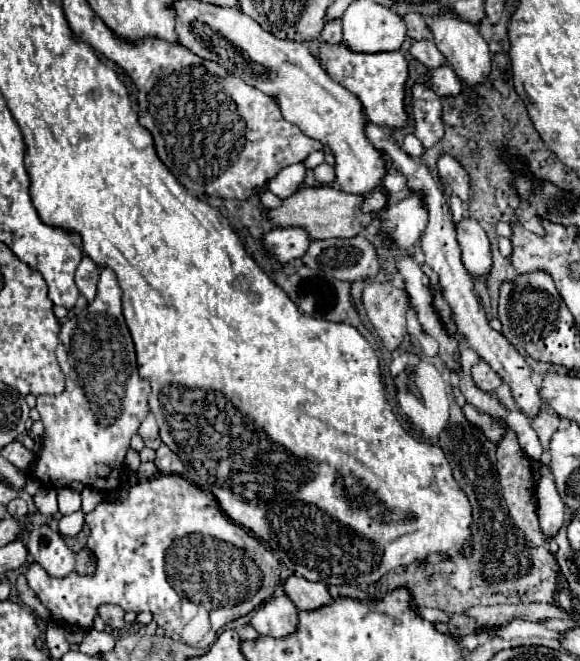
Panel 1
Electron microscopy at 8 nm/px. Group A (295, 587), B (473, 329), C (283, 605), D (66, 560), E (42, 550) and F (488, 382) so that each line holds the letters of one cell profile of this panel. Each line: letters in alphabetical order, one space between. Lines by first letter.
A
B
C
D E
F

